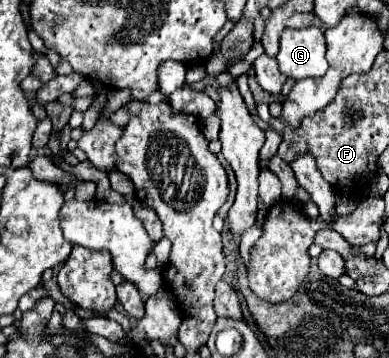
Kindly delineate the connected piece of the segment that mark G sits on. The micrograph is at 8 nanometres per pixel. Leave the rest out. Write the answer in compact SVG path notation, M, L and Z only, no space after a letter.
M316 25L306 29L286 29L280 37L280 53L276 59L286 77L322 77L328 69L322 29Z

